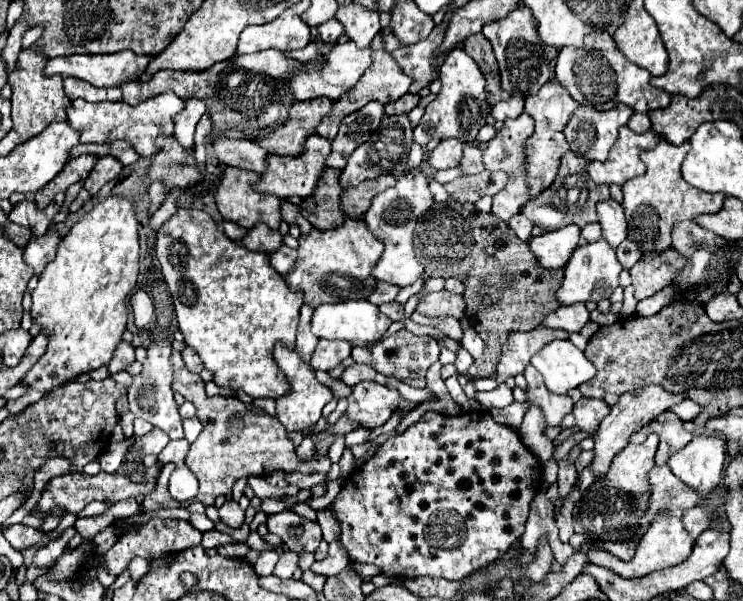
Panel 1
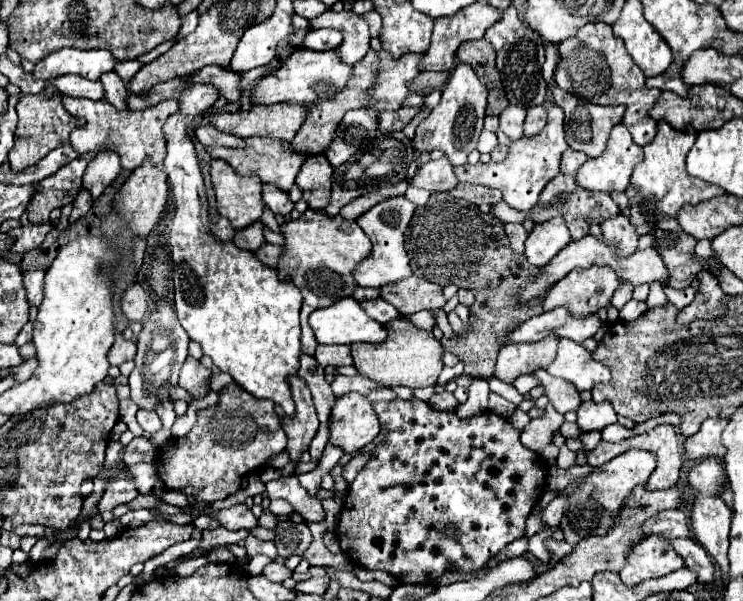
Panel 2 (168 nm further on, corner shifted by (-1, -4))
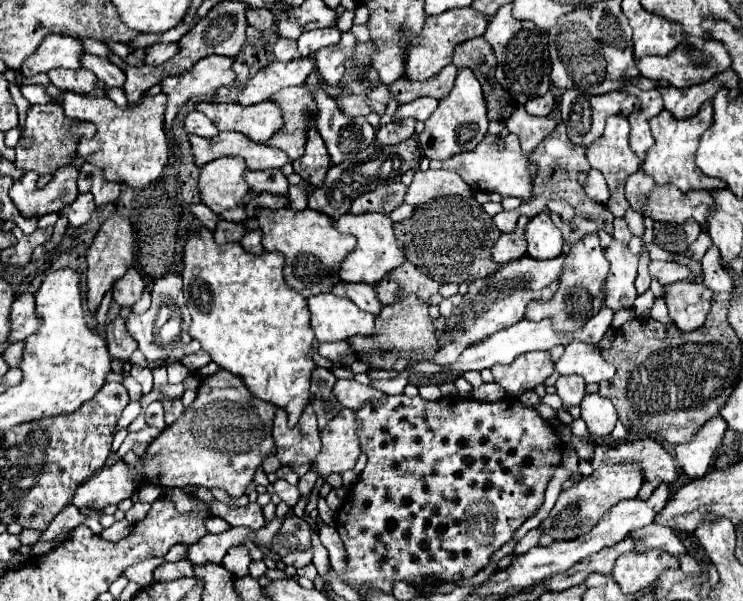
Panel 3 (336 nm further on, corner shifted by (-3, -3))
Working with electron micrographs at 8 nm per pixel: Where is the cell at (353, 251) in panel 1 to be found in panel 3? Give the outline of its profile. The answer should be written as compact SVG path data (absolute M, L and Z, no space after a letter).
M256 207L256 217L258 217L258 223L260 223L260 229L262 229L262 245L266 251L280 251L284 255L284 281L290 289L294 289L296 293L300 293L302 297L312 297L312 295L318 295L318 293L328 293L338 281L338 267L340 267L340 261L354 249L356 245L356 239L354 237L348 237L348 235L342 235L334 229L334 223L332 219L324 217L324 213L318 213L314 209L302 209L302 211L296 211L292 207L282 207L282 209L264 209L264 207Z

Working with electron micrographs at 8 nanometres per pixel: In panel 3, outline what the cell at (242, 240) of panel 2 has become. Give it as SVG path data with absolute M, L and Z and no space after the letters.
M220 219L214 229L214 241L228 243L228 241L240 241L240 237L246 233L246 229L240 223L232 223L226 219Z

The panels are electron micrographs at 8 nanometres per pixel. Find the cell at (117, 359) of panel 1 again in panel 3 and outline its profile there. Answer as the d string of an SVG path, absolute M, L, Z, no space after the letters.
M118 315L112 323L108 323L106 331L108 331L108 351L110 351L110 355L126 361L136 351L136 341L126 331L124 319Z

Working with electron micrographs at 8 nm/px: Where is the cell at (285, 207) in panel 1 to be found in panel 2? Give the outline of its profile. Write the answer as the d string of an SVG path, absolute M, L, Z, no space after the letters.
M264 186L262 190L264 204L274 212L274 214L290 214L294 204L288 200L288 194L282 194L282 190L274 190L274 186Z

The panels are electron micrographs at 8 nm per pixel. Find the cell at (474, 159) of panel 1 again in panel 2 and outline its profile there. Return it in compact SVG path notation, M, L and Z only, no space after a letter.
M544 100L542 108L548 114L548 122L542 128L542 132L538 136L532 138L520 138L516 142L512 142L510 154L506 156L504 162L478 162L478 164L464 164L464 166L456 166L454 172L458 176L460 182L470 182L470 184L484 184L484 186L494 186L500 188L504 194L504 200L518 210L532 210L538 202L540 192L544 190L544 186L560 172L560 158L564 154L564 150L568 148L566 140L564 140L564 110L558 108L552 100Z

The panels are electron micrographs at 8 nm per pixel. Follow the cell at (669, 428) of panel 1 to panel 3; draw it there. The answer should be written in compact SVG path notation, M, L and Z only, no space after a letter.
M650 437L644 441L618 443L616 447L596 445L592 467L596 469L602 463L638 463L644 473L644 483L638 491L638 499L648 499L660 483L674 483L678 477L672 455L662 447L662 443Z

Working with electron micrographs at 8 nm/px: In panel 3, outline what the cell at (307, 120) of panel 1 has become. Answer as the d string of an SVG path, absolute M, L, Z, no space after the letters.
M200 101L200 103L196 103L196 111L204 113L220 131L240 131L258 143L268 141L272 137L272 133L276 133L276 129L280 129L280 125L282 125L280 107L270 103L270 101L256 103L250 107L240 107L238 103L206 103L206 101Z

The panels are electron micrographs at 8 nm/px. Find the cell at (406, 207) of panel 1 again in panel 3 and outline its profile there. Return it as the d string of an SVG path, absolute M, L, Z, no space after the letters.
M346 213L338 221L334 221L334 227L340 233L348 233L356 237L356 247L348 253L348 257L340 263L340 269L338 269L338 275L342 281L352 281L352 283L364 281L368 285L376 285L376 281L380 281L384 275L388 275L392 269L404 263L406 257L396 243L392 225L394 223L384 213L362 213L362 215Z

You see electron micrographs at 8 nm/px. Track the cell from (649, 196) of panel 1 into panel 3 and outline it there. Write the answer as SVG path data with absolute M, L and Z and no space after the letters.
M706 101L700 107L700 111L694 117L688 117L688 119L676 119L666 109L660 115L652 117L650 119L650 127L652 127L652 135L656 139L656 143L650 147L642 169L648 175L652 175L656 183L672 183L672 185L676 185L682 191L690 191L690 189L712 191L712 189L720 189L720 187L724 189L726 187L724 181L714 179L714 177L706 177L694 163L700 137L712 125L712 121L714 121L712 119L712 101Z

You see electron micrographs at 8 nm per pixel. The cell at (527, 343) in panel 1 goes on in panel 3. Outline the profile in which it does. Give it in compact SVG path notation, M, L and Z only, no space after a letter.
M530 351L516 357L510 365L494 365L492 375L508 395L520 397L526 391L532 391L536 385L544 383L554 371L554 363L548 357L548 351Z

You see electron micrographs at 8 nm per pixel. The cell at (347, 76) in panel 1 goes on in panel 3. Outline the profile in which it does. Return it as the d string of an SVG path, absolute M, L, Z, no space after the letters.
M300 57L288 63L272 61L264 69L260 69L252 79L246 81L246 87L238 93L238 105L254 105L268 101L272 93L284 89L302 85L310 71L316 69L314 57Z

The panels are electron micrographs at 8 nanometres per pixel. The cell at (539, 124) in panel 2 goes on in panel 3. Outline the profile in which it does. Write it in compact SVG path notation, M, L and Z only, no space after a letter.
M548 91L548 93L542 95L542 97L530 99L530 101L526 103L526 111L532 113L532 115L544 117L544 115L550 115L550 111L554 109L554 103L556 103L556 99L554 99L554 95Z

